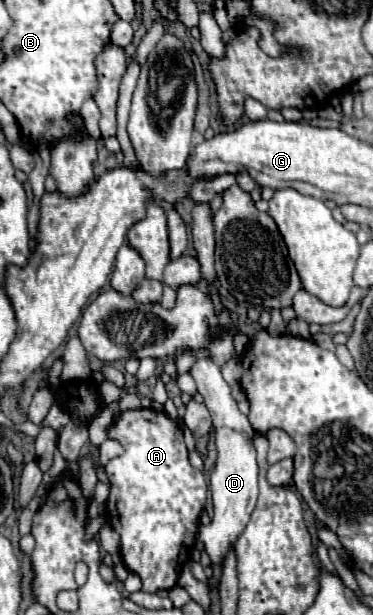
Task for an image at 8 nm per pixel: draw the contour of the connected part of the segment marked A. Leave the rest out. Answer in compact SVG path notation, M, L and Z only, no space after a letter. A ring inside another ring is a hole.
M141 408L123 412L115 424L109 426L109 438L123 444L125 452L119 458L107 462L105 470L111 482L111 494L107 500L107 520L117 526L113 528L121 536L121 556L125 566L139 574L145 592L171 590L177 584L183 564L189 560L195 536L199 530L199 516L207 498L207 482L201 470L189 464L187 446L183 442L183 432L175 420L165 412L155 408Z

